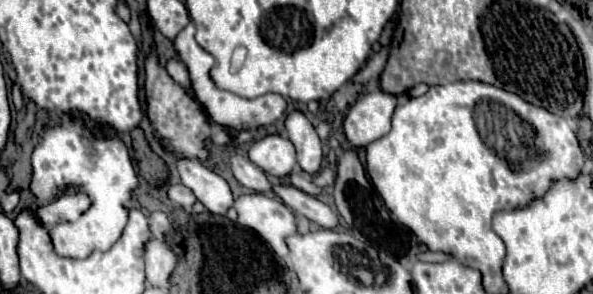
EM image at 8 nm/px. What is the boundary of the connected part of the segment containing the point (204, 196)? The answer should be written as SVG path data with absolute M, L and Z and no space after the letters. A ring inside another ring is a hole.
M177 157L175 165L181 183L187 185L213 215L225 215L225 211L233 205L233 195L227 181L209 167L205 167L199 159Z

